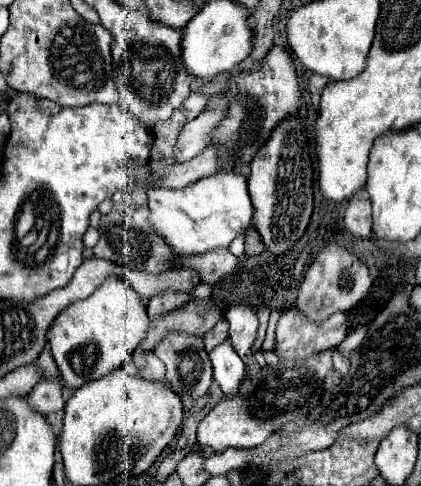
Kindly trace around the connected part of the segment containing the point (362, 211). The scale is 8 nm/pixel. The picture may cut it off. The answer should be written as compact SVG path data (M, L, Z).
M358 194L354 200L348 202L346 214L344 214L344 224L346 230L352 232L358 238L370 238L372 234L372 204L368 194Z

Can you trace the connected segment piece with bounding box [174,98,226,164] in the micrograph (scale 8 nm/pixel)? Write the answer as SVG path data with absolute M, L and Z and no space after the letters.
M216 100L214 108L202 112L198 118L194 118L192 122L188 122L174 146L174 160L178 164L192 160L194 156L198 156L198 152L202 152L208 144L208 132L224 118L226 112L226 100Z

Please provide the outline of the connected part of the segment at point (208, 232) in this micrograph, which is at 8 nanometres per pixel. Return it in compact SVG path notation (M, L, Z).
M216 172L214 176L206 176L184 190L164 190L164 188L150 188L148 190L148 206L150 206L150 226L162 236L166 246L174 250L178 256L196 256L204 254L214 248L228 248L228 244L238 236L244 234L246 228L252 224L252 202L248 196L248 182L238 172Z

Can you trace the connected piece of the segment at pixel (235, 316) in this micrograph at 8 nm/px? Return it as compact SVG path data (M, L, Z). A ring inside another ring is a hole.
M232 304L228 306L224 318L230 324L230 342L234 350L246 364L250 364L252 362L250 346L258 332L258 318L256 318L254 308L246 304Z

